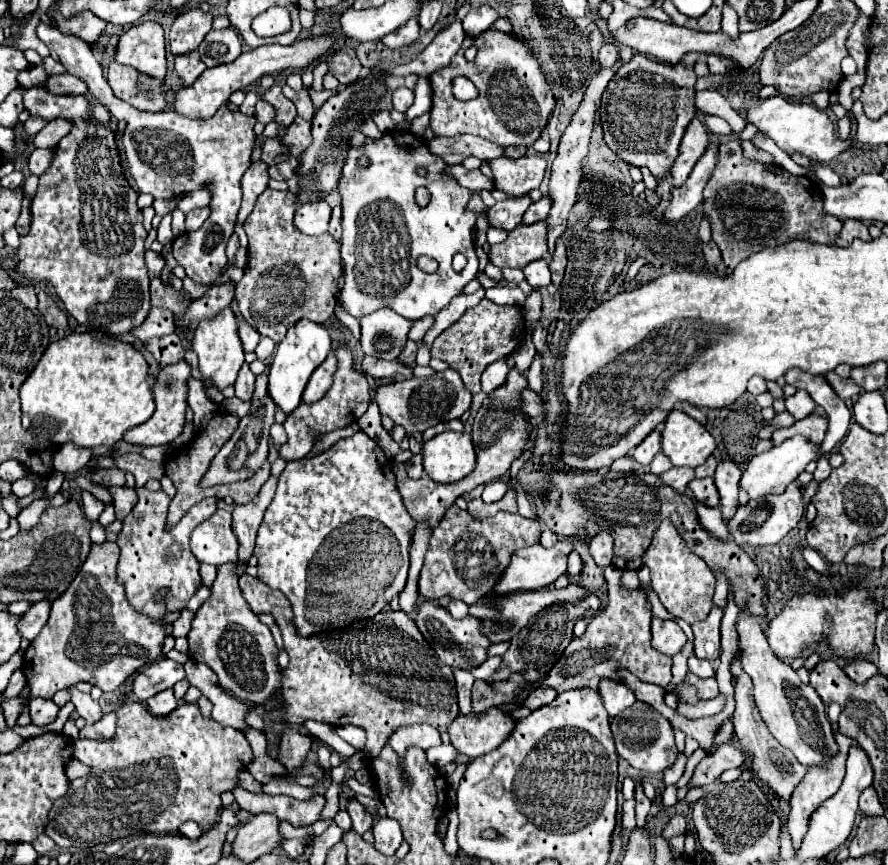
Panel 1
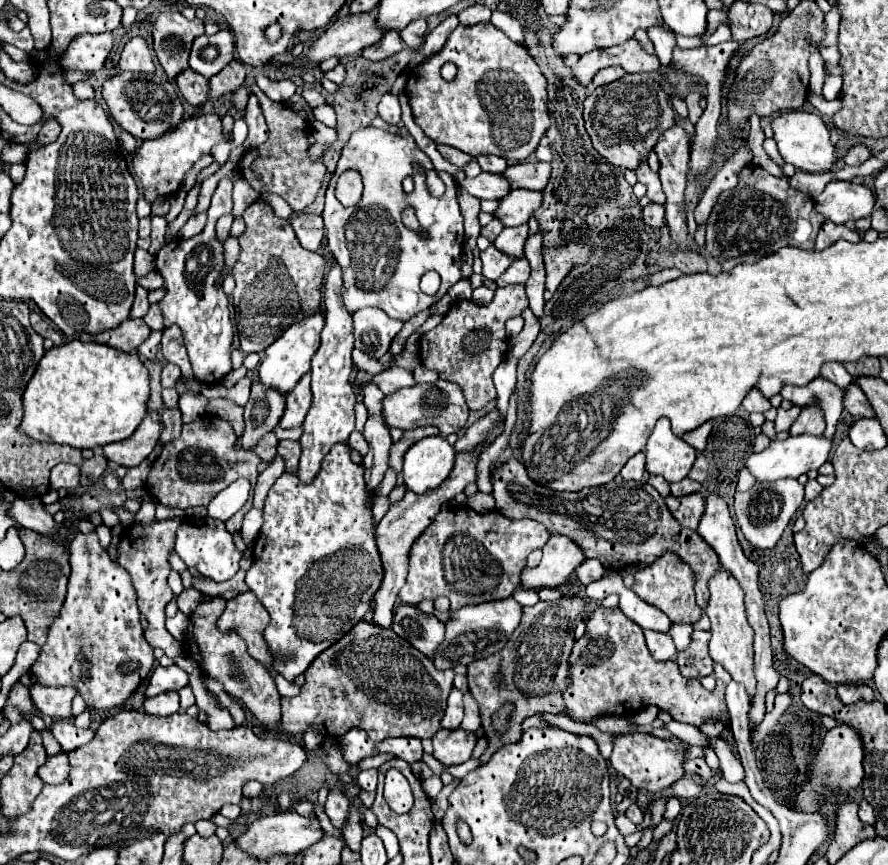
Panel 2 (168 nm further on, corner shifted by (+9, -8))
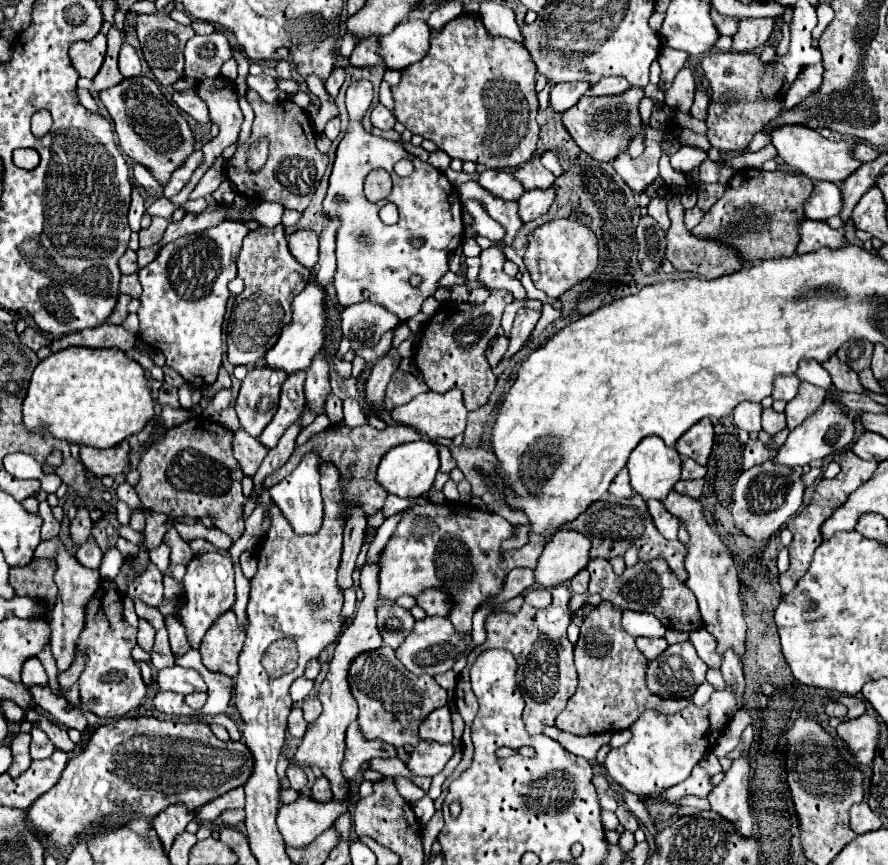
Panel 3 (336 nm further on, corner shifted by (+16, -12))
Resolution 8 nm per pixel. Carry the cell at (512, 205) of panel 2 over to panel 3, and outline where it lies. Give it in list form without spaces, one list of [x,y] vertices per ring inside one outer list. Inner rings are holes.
[[[534,189],[534,191],[526,191],[520,199],[518,199],[518,215],[522,219],[522,223],[534,221],[540,215],[544,215],[544,211],[548,211],[548,207],[552,205],[554,199],[554,191],[550,189]]]

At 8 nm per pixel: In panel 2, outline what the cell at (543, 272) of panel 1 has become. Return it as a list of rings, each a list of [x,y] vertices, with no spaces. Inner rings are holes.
[[[517,259],[511,263],[511,267],[495,281],[497,287],[507,287],[507,285],[513,285],[513,283],[525,283],[527,281],[527,275],[531,273],[529,269],[529,263],[527,259]]]

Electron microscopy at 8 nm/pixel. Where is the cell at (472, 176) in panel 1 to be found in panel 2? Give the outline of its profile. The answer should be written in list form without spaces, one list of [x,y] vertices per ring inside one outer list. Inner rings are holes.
[[[479,173],[475,179],[465,177],[465,191],[477,199],[503,199],[511,191],[507,179],[497,173]]]

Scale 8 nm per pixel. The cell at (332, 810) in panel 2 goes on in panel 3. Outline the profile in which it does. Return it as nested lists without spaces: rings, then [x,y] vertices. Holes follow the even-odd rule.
[[[318,777],[316,783],[312,785],[312,799],[318,803],[328,803],[332,799],[332,791],[330,791],[330,783],[326,777]]]

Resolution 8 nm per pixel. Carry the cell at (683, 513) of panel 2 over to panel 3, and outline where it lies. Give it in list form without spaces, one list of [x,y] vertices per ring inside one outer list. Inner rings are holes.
[[[648,499],[648,509],[650,509],[650,515],[652,515],[658,531],[666,539],[678,539],[678,529],[682,527],[682,521],[678,517],[674,517],[672,513],[668,513],[664,509],[664,505],[656,499]]]

